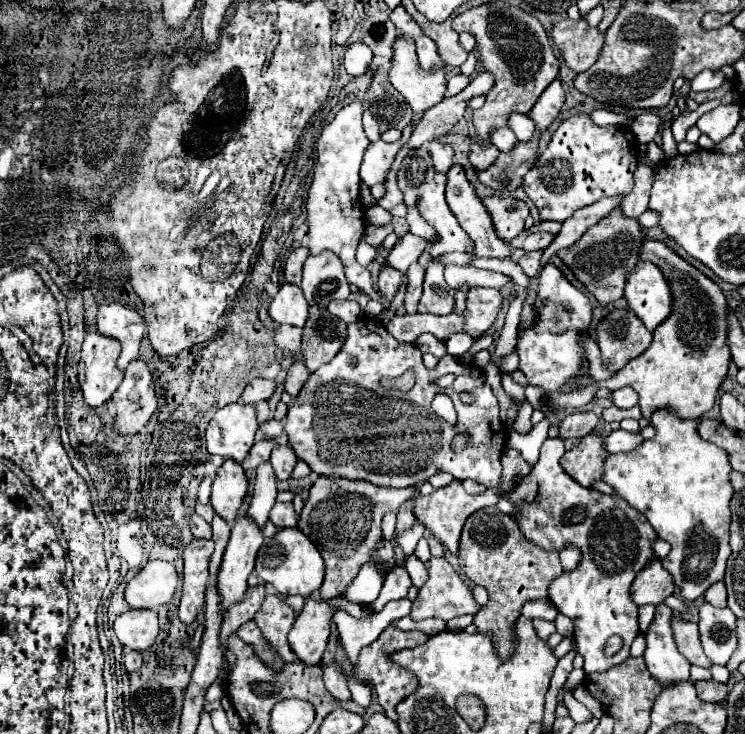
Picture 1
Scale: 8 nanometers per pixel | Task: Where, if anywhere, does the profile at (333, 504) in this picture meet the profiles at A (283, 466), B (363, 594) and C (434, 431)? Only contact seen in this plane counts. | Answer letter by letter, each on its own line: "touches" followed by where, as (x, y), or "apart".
A: apart
B: touches (356, 576)
C: touches (368, 482)

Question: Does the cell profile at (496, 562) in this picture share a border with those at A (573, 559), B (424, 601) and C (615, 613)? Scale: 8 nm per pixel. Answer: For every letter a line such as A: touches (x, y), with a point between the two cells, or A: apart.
A: touches (560, 561)
B: touches (461, 575)
C: touches (526, 536)

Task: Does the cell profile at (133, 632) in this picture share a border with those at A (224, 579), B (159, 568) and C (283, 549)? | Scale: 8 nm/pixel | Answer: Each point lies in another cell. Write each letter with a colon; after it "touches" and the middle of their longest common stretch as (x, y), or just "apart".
A: apart
B: touches (142, 608)
C: apart

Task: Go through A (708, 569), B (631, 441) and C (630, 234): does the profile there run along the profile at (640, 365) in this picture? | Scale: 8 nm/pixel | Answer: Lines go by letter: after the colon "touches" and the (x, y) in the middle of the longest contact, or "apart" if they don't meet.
A: touches (674, 413)
B: apart
C: touches (639, 249)

